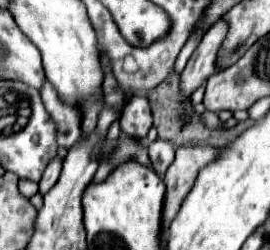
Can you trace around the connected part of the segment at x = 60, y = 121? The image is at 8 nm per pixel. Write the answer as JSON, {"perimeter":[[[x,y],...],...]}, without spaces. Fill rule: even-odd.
{"perimeter":[[[45,83],[45,87],[41,89],[41,97],[43,97],[43,105],[47,109],[47,113],[53,117],[55,127],[57,127],[57,143],[59,147],[71,149],[75,145],[75,141],[81,137],[81,121],[79,121],[79,113],[73,107],[63,105],[57,99],[55,89],[51,87],[51,83]]]}

